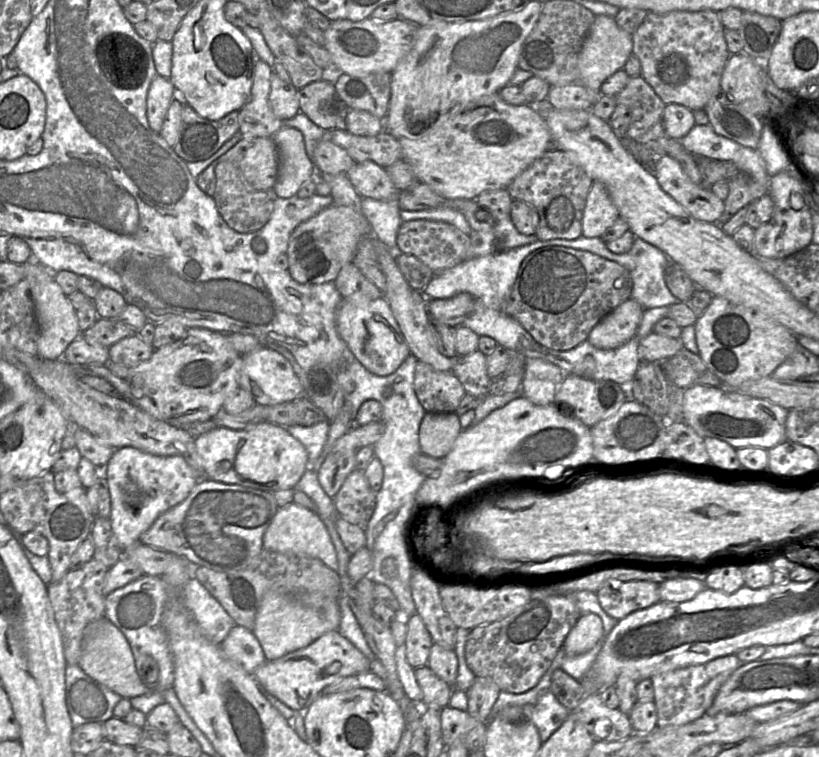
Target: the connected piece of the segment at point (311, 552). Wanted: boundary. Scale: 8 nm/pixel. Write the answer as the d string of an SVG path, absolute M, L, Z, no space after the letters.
M289 503L278 508L263 536L263 549L317 558L333 571L338 571L338 559L326 525L315 511Z

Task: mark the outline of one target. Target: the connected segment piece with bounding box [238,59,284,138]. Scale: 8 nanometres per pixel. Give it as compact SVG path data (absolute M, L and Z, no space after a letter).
M261 59L254 63L250 97L238 112L239 133L243 138L273 137L283 127L269 105L273 68Z

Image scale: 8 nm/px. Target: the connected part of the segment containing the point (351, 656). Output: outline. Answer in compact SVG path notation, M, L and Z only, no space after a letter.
M332 630L323 634L305 648L290 652L277 660L265 661L255 670L254 676L262 689L269 692L287 707L294 711L305 711L321 694L324 687L347 676L368 670L370 670L370 660L348 639L343 637L338 630Z

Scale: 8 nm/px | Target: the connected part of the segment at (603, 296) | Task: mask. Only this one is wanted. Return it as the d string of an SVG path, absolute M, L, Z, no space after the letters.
M546 246L523 260L501 311L517 320L540 345L567 351L587 340L593 327L629 299L631 292L632 279L625 267L589 251Z

